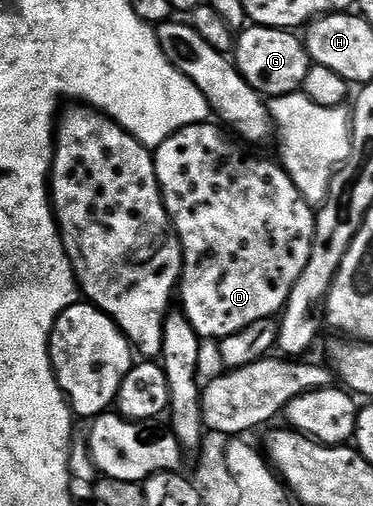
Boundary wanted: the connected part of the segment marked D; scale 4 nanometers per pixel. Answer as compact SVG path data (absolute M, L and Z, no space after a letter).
M207 120L197 122L195 126L180 128L180 132L168 136L168 140L164 140L164 144L160 144L153 151L156 180L160 184L164 208L168 212L170 224L178 236L178 245L182 247L182 276L176 287L176 294L180 302L182 298L180 309L186 315L188 324L192 324L192 328L203 340L209 340L209 338L221 340L248 328L248 324L256 324L256 320L274 318L285 306L288 296L292 292L292 284L296 284L300 272L304 272L304 264L308 264L308 256L312 252L315 207L306 202L304 196L300 196L300 188L296 188L296 184L292 184L285 165L278 163L277 166L276 163L269 162L266 158L253 158L252 155L245 154L241 148L243 149L221 125Z

